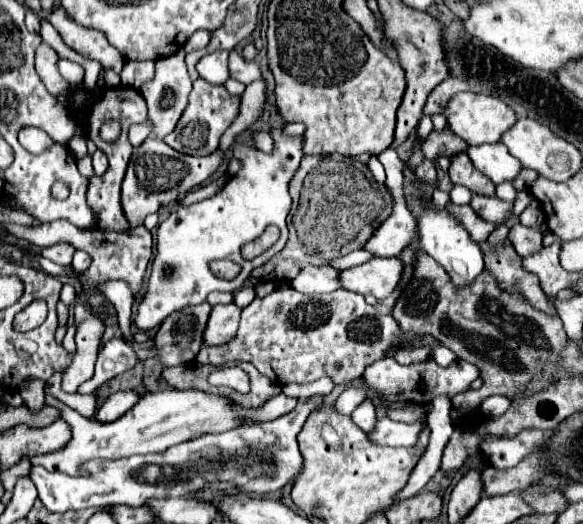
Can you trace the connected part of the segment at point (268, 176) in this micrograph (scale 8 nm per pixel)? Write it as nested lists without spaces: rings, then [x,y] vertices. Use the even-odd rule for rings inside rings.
[[[282,128],[270,130],[270,134],[276,142],[276,150],[272,154],[248,154],[248,146],[234,144],[234,156],[242,160],[244,166],[234,178],[228,180],[222,192],[214,194],[208,200],[178,208],[158,226],[158,252],[152,262],[152,274],[146,292],[138,304],[138,314],[134,318],[138,330],[152,330],[160,326],[162,320],[172,312],[182,310],[184,306],[202,304],[214,290],[236,292],[254,268],[262,266],[284,248],[288,240],[286,218],[292,208],[288,182],[292,180],[302,160],[302,136],[288,138],[282,134]],[[270,224],[276,224],[280,228],[280,240],[262,256],[244,260],[240,256],[240,248],[246,242],[256,240]],[[212,260],[232,260],[242,266],[242,272],[234,280],[220,280],[208,268]],[[164,266],[174,268],[174,274],[170,278],[164,278]]]

